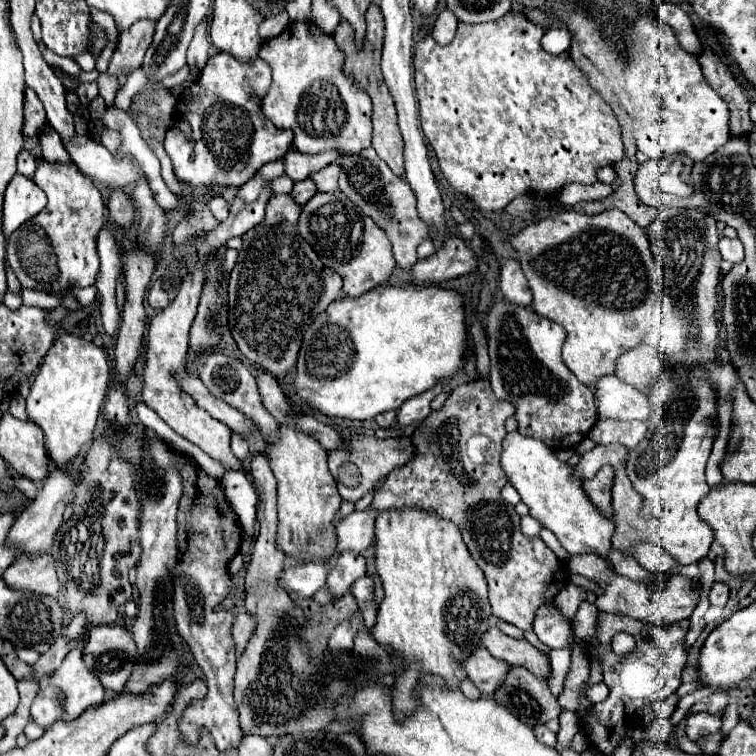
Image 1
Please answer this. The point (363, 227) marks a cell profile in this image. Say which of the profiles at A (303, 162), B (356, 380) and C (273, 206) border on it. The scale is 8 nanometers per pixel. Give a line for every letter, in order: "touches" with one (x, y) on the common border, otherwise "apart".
A: apart
B: touches (362, 294)
C: touches (299, 214)

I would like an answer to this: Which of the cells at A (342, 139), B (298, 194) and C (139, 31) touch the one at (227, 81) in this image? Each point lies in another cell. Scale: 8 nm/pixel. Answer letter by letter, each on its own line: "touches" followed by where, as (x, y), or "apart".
A: touches (264, 96)
B: apart
C: apart

